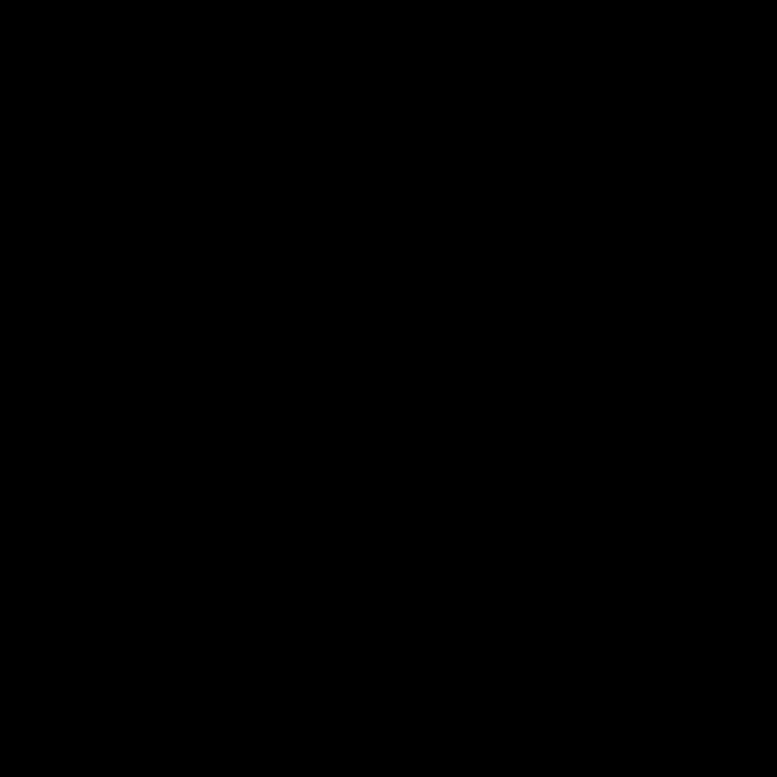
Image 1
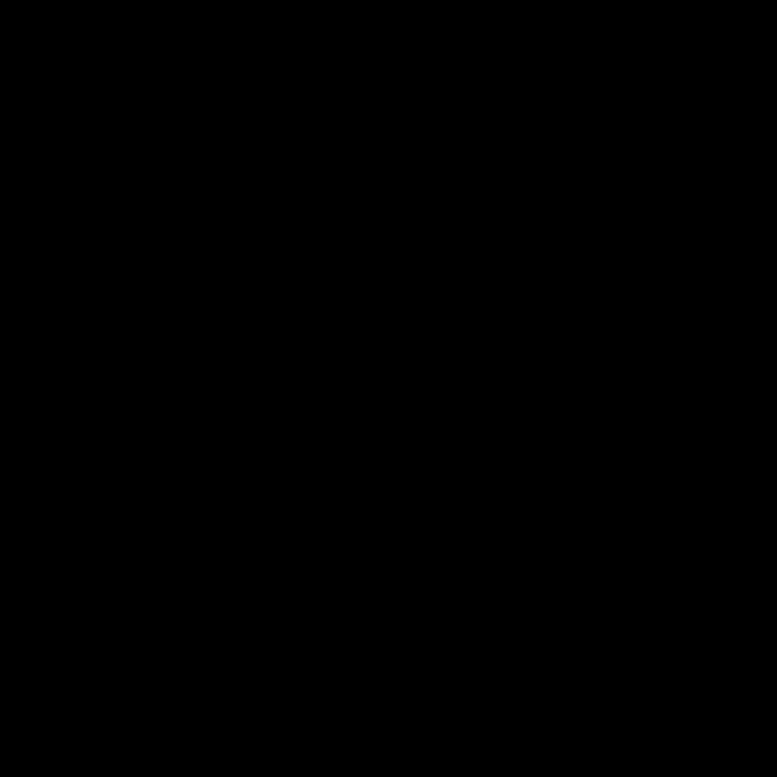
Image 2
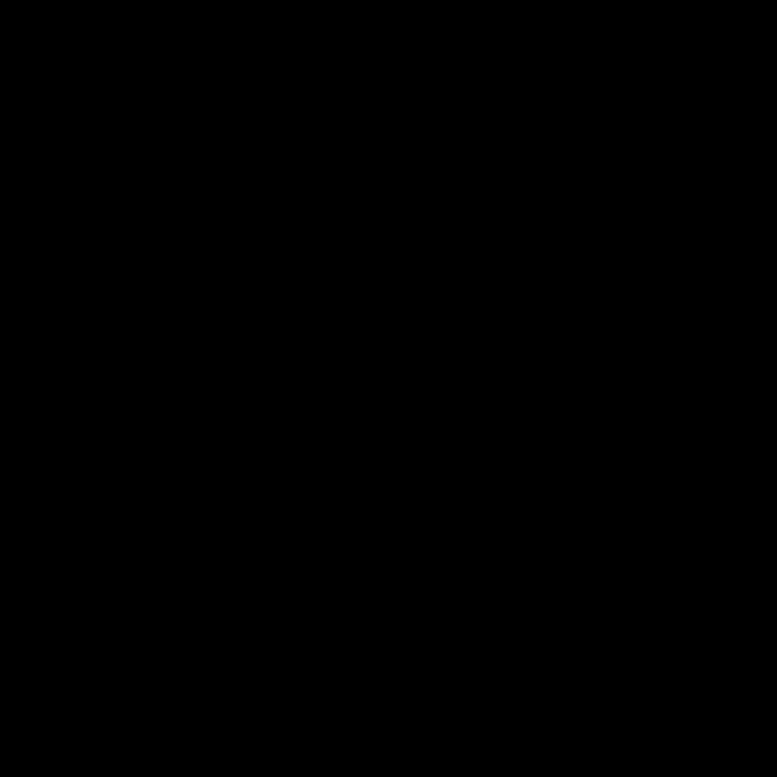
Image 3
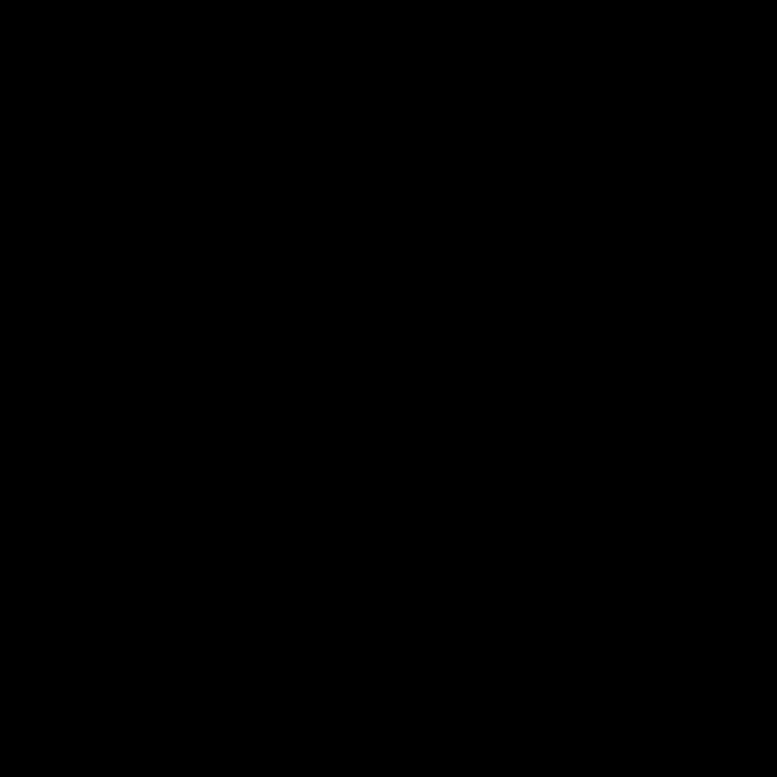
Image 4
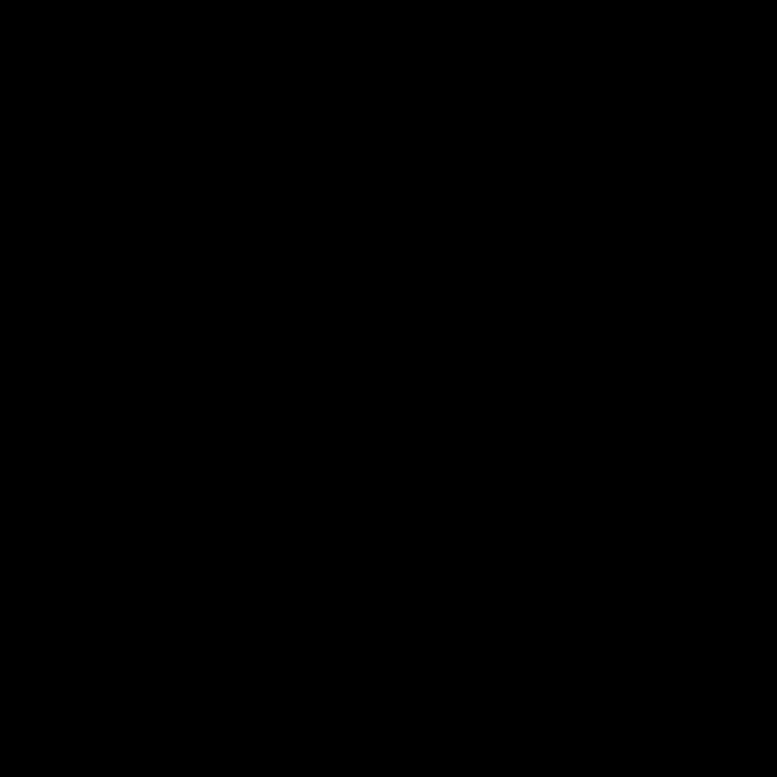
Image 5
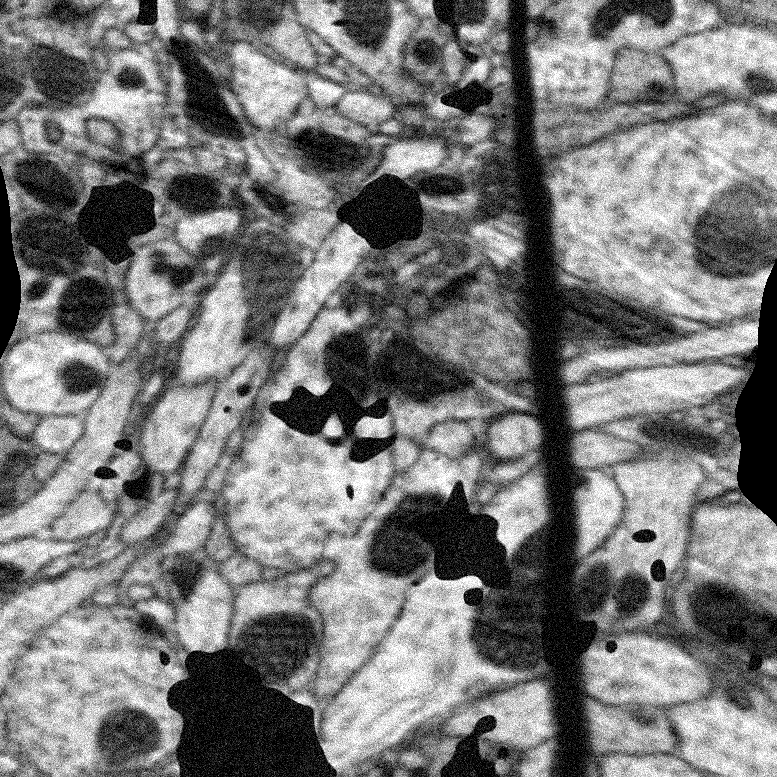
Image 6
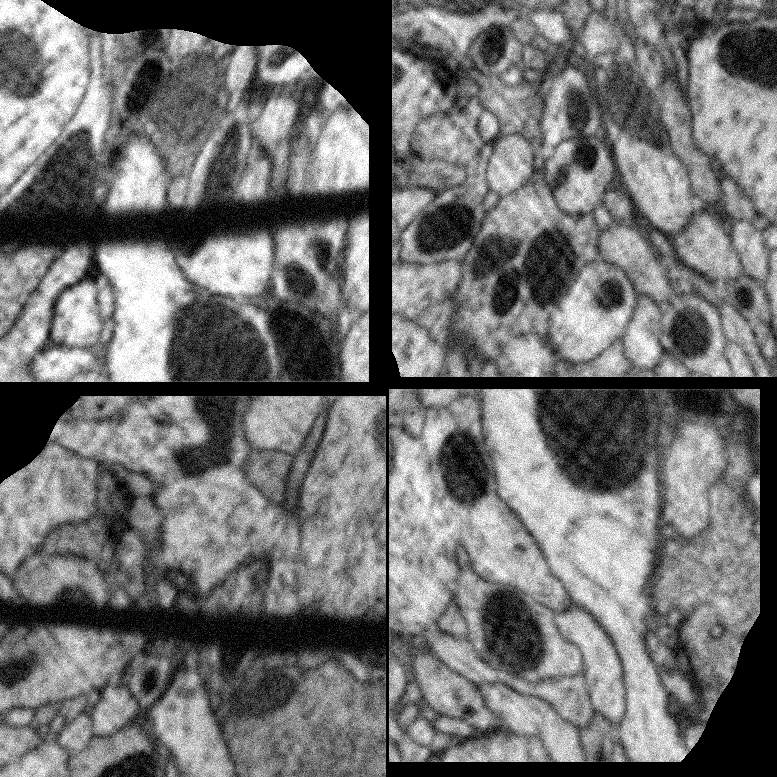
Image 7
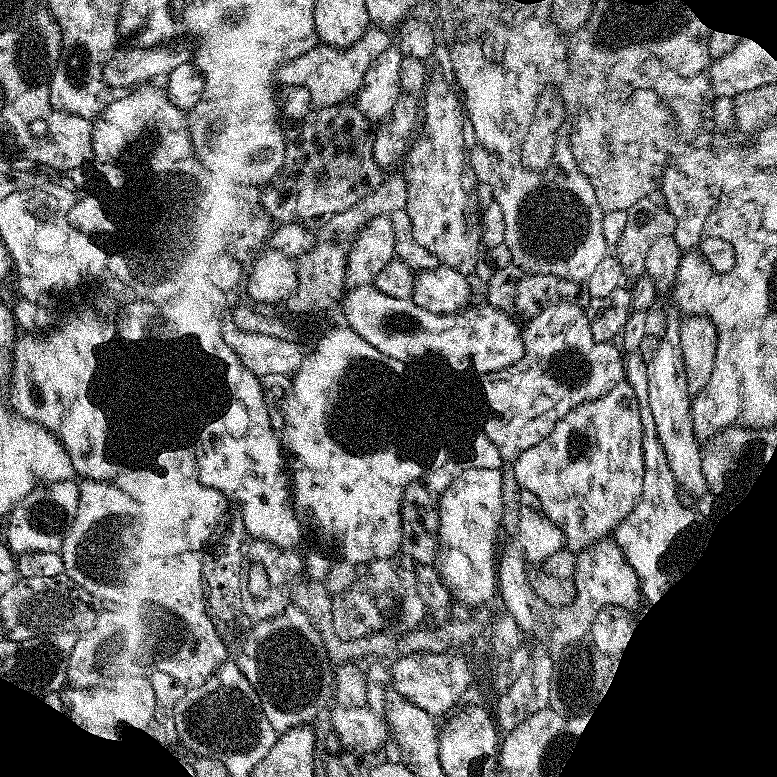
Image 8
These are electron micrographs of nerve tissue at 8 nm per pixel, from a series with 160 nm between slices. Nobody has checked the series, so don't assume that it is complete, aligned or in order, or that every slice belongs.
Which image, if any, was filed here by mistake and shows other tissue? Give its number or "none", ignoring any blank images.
8

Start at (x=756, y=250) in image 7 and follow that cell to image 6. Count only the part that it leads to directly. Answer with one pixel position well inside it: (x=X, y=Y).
(x=147, y=522)

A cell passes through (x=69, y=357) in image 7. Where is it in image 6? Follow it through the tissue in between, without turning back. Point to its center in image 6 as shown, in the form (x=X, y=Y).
(x=455, y=438)

